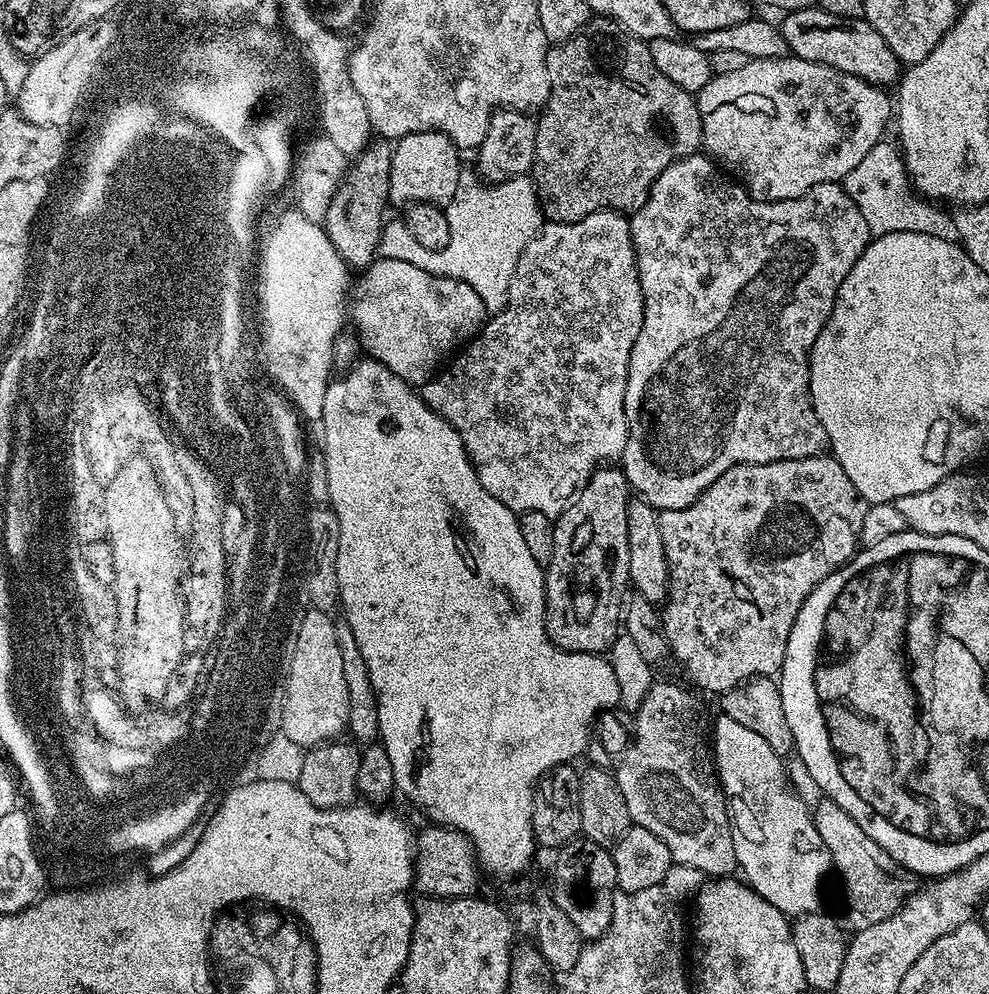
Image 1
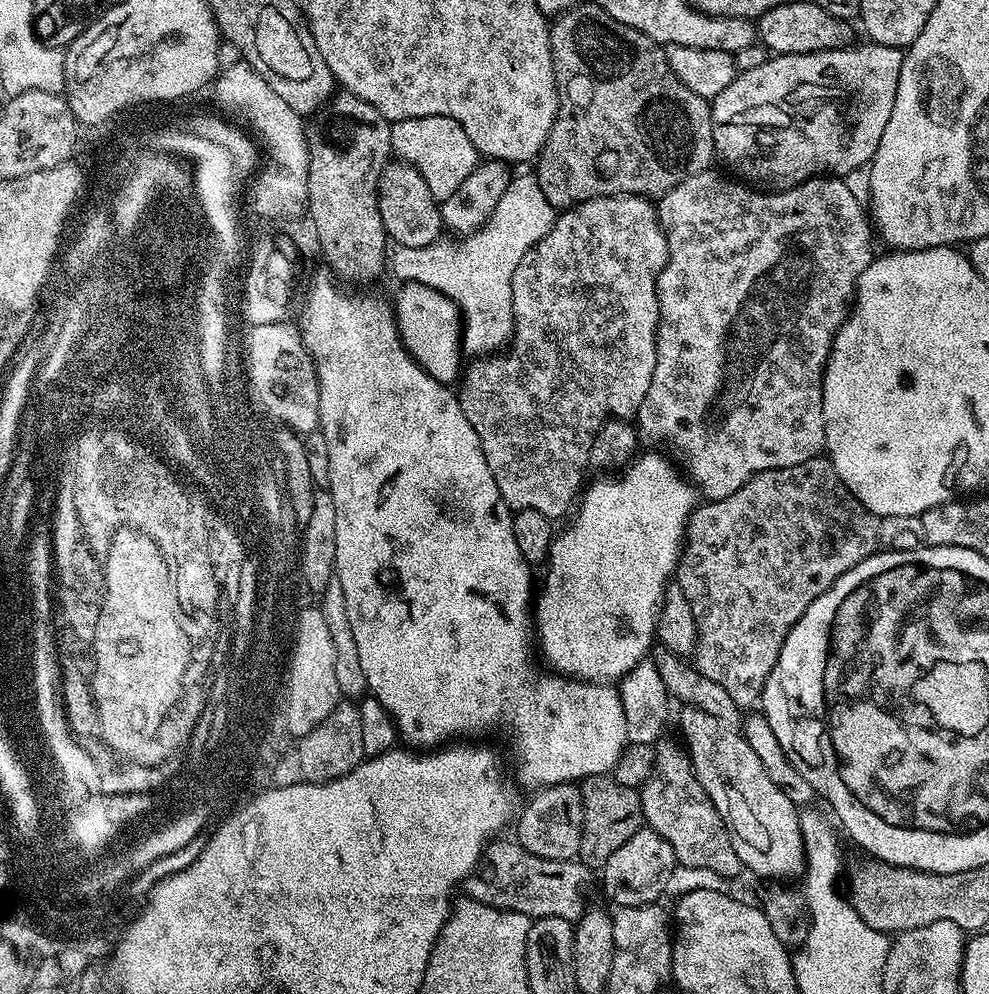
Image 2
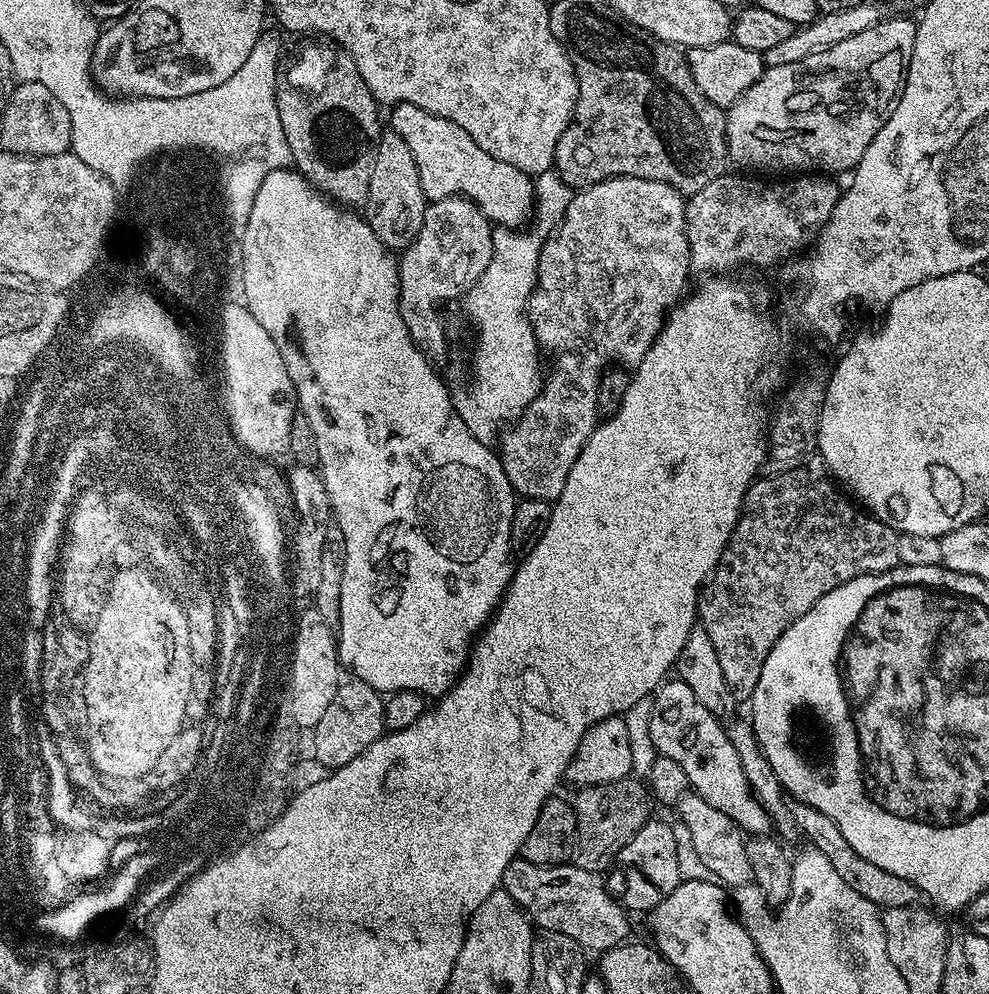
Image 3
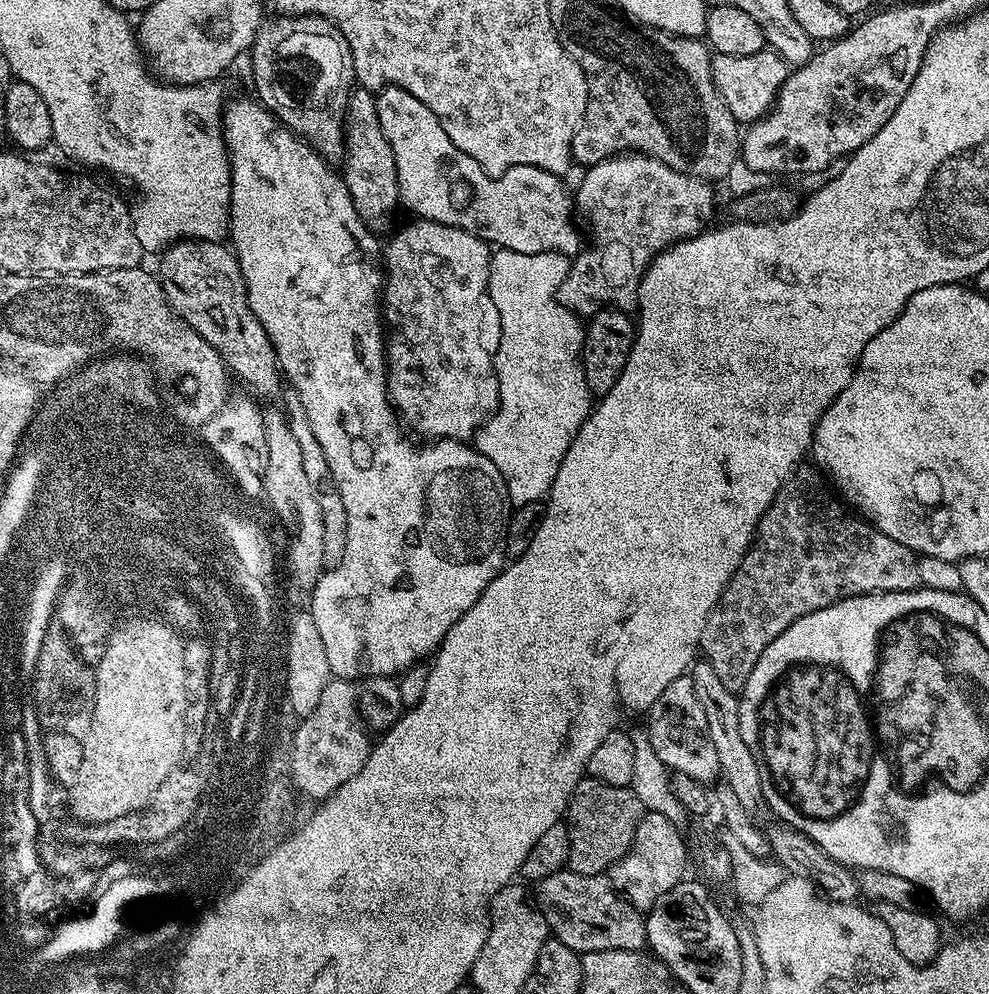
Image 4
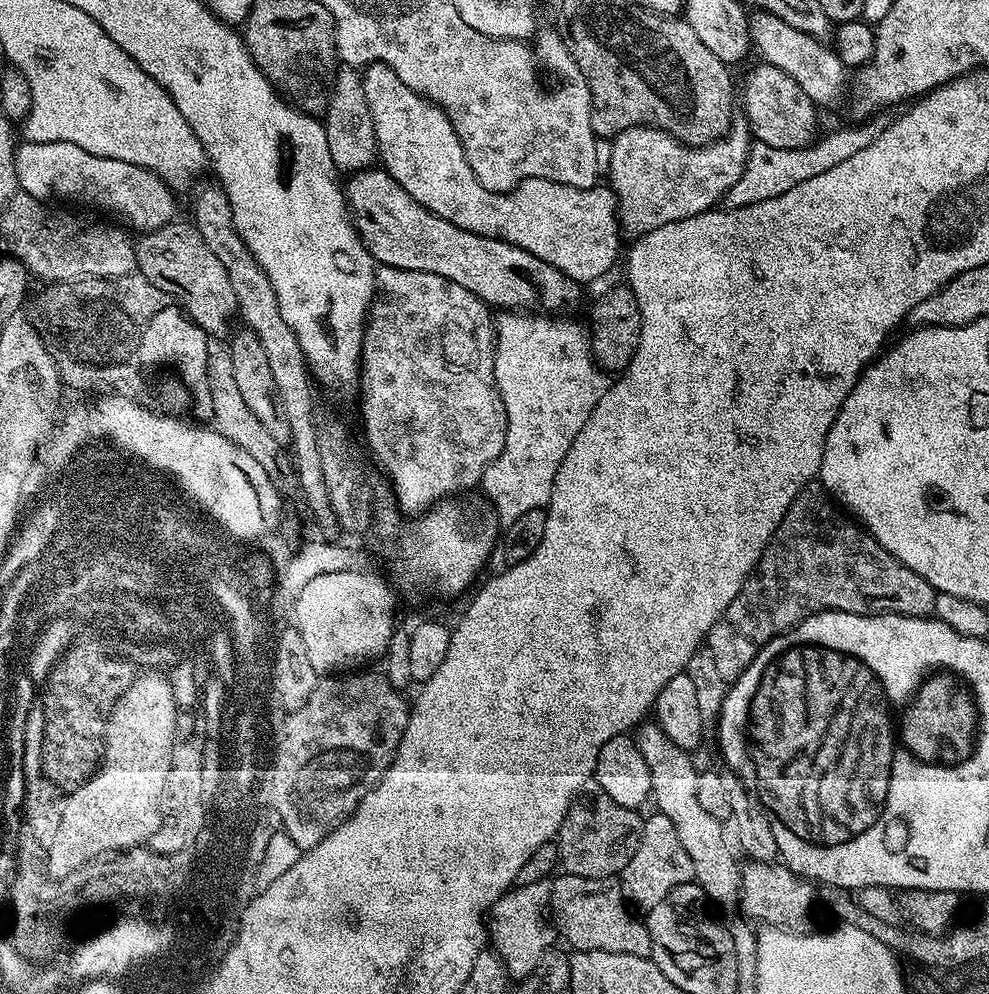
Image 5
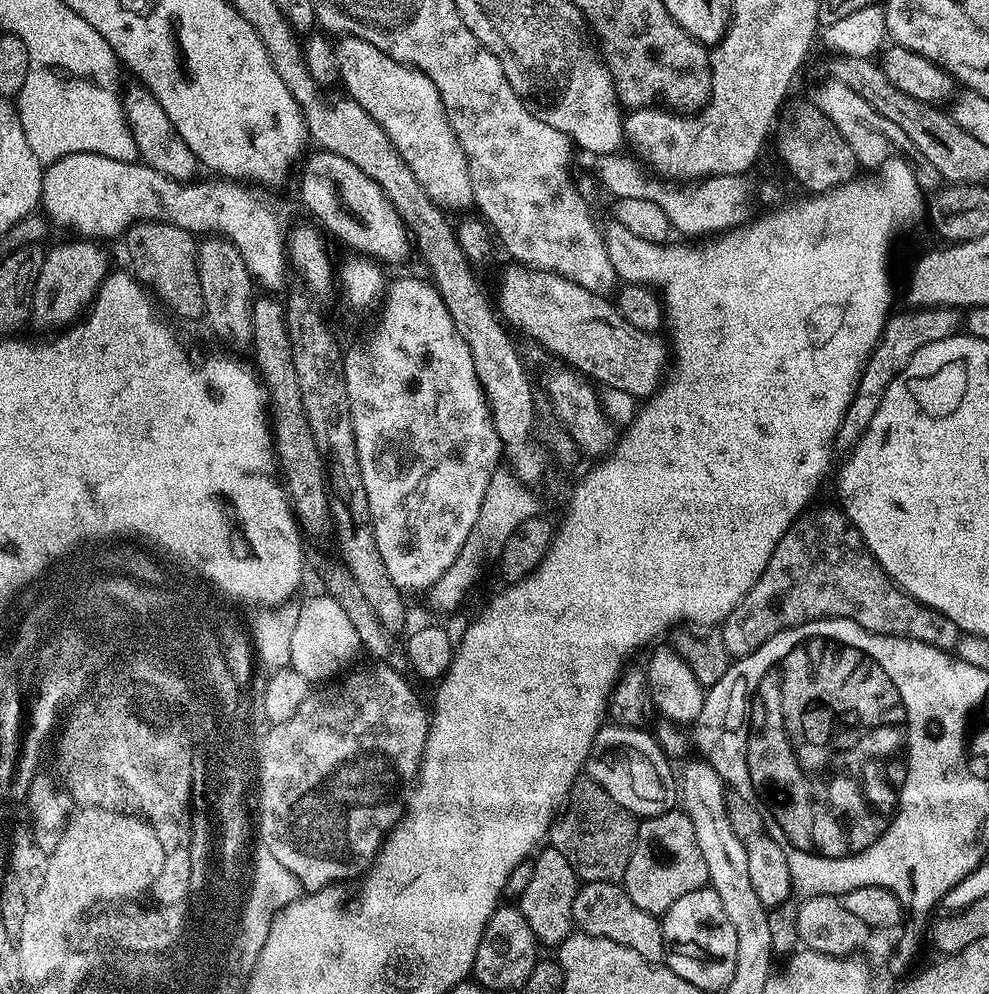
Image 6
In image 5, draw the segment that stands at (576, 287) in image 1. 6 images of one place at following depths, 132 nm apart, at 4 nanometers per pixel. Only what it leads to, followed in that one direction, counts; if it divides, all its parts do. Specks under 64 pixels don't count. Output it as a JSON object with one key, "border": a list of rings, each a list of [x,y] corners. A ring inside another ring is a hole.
{"border":[[[743,118],[733,119],[732,125],[728,128],[728,133],[724,135],[722,139],[716,140],[712,144],[702,146],[701,148],[692,148],[689,144],[679,144],[675,138],[670,134],[666,134],[660,128],[627,128],[618,133],[618,135],[611,137],[610,144],[612,144],[612,149],[608,152],[608,168],[606,164],[606,176],[608,172],[608,180],[606,180],[606,184],[616,196],[616,206],[620,217],[621,229],[623,229],[627,235],[629,232],[629,237],[635,238],[646,235],[650,230],[658,230],[658,226],[666,226],[670,222],[682,222],[682,218],[690,218],[703,212],[713,211],[713,209],[719,205],[716,203],[718,203],[719,200],[721,203],[721,201],[727,197],[730,186],[734,186],[734,182],[738,182],[738,178],[742,178],[742,170],[746,166],[748,151],[753,143],[754,137],[749,129],[747,120]]]}

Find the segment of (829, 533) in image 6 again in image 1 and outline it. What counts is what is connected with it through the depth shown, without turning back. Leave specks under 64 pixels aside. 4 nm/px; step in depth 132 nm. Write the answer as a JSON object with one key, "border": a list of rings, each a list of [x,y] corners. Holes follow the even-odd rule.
{"border":[[[821,454],[797,460],[775,460],[765,464],[736,464],[726,470],[726,474],[719,476],[690,506],[682,510],[663,510],[659,513],[662,546],[666,546],[668,563],[668,598],[662,608],[664,633],[668,639],[671,659],[676,659],[684,667],[685,674],[697,684],[697,689],[705,688],[708,692],[723,694],[740,684],[745,684],[754,676],[775,677],[779,673],[780,667],[784,665],[790,630],[798,618],[798,610],[802,610],[806,598],[810,598],[812,591],[825,578],[834,574],[856,555],[862,518],[866,518],[867,509],[868,504],[858,494],[858,490],[854,490],[854,482],[846,478],[846,470],[842,470],[836,457]]]}

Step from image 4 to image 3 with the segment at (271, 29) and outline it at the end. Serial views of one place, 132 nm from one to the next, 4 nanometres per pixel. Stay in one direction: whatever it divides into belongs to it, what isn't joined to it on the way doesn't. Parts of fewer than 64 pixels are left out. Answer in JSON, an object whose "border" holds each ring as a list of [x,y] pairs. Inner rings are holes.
{"border":[[[316,42],[320,44],[312,44],[309,48],[304,48],[292,60],[292,65],[288,69],[283,69],[282,75],[279,77],[276,86],[276,105],[278,106],[278,118],[282,118],[282,134],[286,134],[286,142],[290,146],[290,154],[292,155],[292,164],[295,171],[299,172],[305,180],[312,183],[312,187],[324,193],[330,200],[335,200],[341,206],[360,206],[368,198],[370,190],[370,170],[372,163],[376,157],[376,145],[382,135],[382,127],[380,128],[380,112],[377,100],[372,97],[370,90],[366,86],[366,82],[362,82],[362,74],[358,74],[358,66],[354,66],[354,58],[350,58],[350,54],[344,49],[332,42]]]}

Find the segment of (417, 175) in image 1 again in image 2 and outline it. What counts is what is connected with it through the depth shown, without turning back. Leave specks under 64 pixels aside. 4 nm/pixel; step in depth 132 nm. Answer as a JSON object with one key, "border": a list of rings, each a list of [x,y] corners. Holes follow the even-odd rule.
{"border":[[[427,116],[426,118],[406,118],[392,124],[392,151],[401,161],[413,164],[426,178],[430,194],[437,202],[443,202],[470,178],[482,157],[477,152],[474,142],[466,135],[466,130],[454,118],[445,116]]]}

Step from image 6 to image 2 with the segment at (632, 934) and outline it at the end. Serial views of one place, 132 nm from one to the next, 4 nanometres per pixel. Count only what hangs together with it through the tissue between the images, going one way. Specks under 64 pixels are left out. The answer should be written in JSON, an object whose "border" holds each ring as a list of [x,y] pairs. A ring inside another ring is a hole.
{"border":[[[496,838],[485,847],[482,863],[477,871],[464,879],[463,895],[518,914],[526,914],[532,920],[557,916],[576,922],[584,915],[584,887],[588,884],[590,870],[579,859],[551,860],[538,858],[517,844],[515,839]]]}

